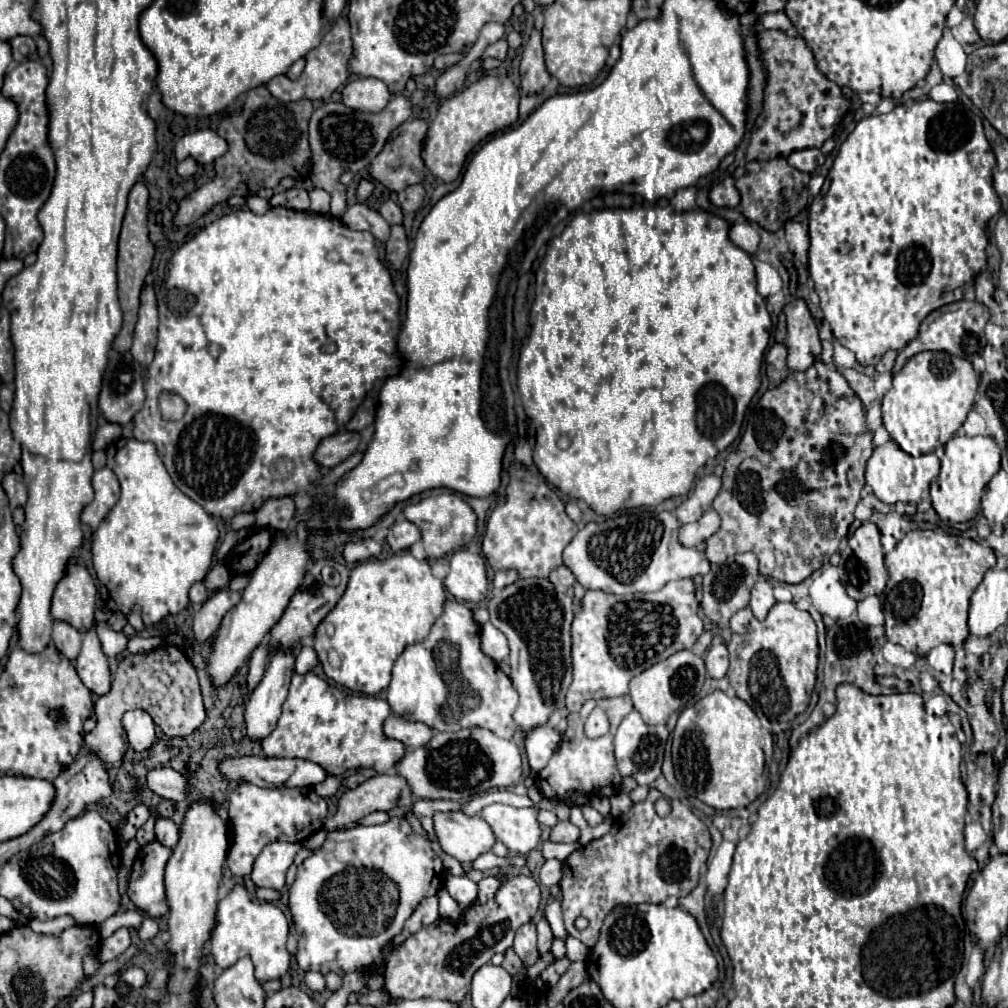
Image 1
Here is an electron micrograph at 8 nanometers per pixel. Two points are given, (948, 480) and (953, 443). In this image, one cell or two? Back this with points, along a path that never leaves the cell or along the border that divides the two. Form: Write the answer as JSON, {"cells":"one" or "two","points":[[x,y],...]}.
{"cells":"one","points":[[953,478]]}

